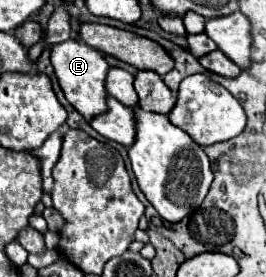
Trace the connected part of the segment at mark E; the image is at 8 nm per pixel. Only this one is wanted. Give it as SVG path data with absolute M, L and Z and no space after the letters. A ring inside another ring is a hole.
M67 39L63 43L55 43L51 45L51 65L55 69L55 75L59 79L59 85L67 97L67 101L89 121L91 117L99 115L101 111L107 111L105 107L105 75L109 71L107 61L103 59L103 55L99 51L95 51L93 47L75 41L75 39Z

